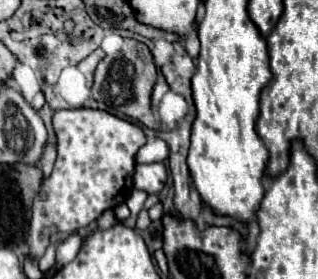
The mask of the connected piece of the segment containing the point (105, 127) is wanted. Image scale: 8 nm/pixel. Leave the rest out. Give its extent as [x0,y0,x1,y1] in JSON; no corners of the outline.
[29,108,145,260]

